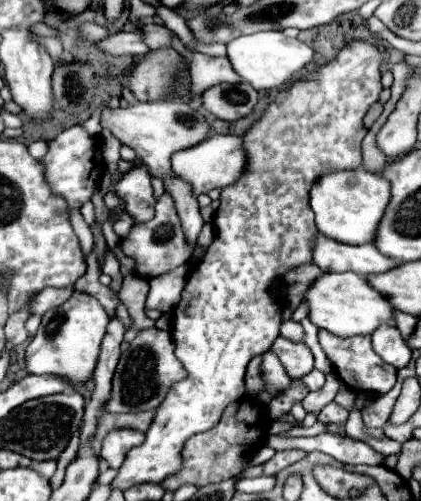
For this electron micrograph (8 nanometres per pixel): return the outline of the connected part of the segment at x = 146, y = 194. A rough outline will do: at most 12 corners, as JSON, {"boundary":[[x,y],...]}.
{"boundary":[[145,165],[115,183],[137,223],[153,217],[153,187]]}

